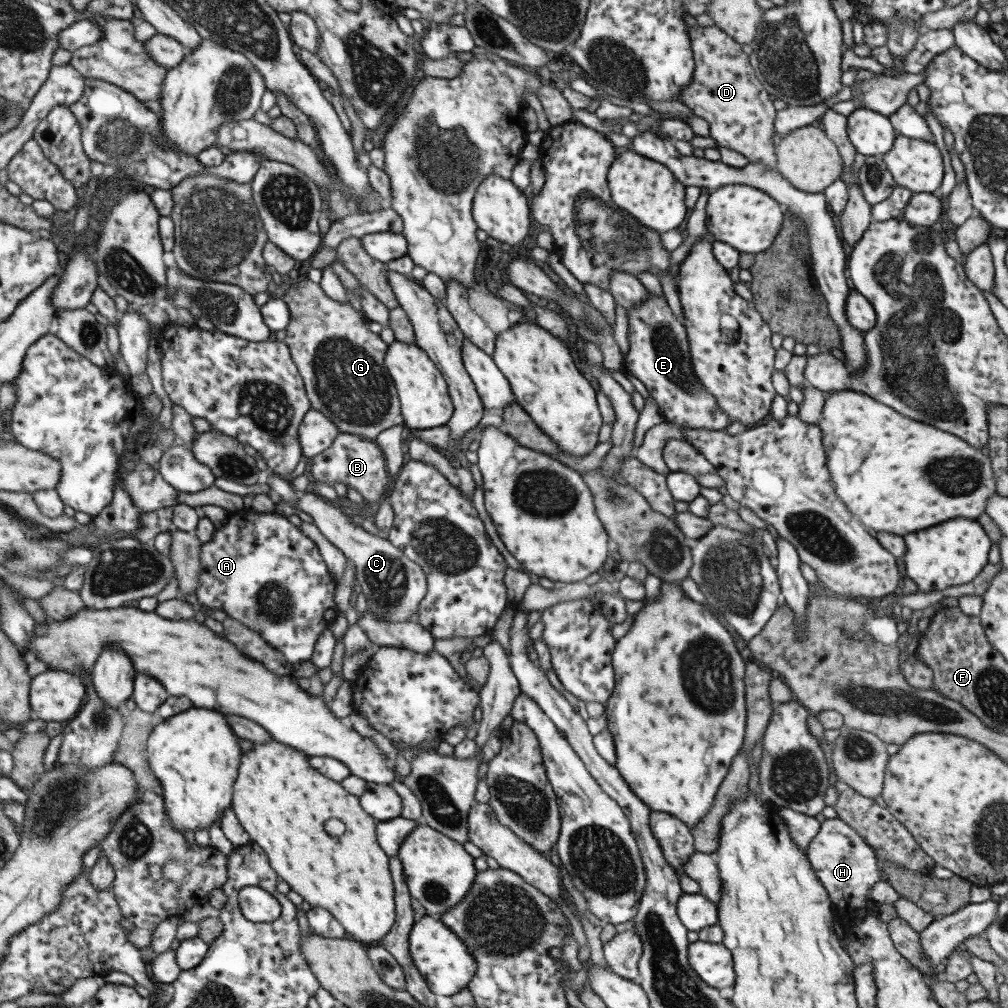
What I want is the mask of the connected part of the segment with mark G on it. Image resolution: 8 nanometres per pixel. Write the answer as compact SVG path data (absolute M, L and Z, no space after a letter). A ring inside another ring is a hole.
M305 279L296 285L279 293L289 314L283 342L288 346L291 360L303 381L311 409L324 414L339 432L360 435L368 440L373 440L385 428L403 423L394 384L384 365L387 346L378 334L369 330L369 322L350 304L339 304L325 296L318 284Z

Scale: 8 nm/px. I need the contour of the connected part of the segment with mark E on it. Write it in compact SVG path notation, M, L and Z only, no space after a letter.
M647 293L647 300L626 310L627 315L627 341L628 350L625 353L625 370L637 378L649 393L662 412L665 422L675 424L675 426L689 427L692 429L707 429L712 431L725 430L730 422L729 419L718 409L713 395L709 395L702 388L702 384L696 380L692 371L690 356L688 351L687 336L684 327L677 322L671 309L667 306L666 299L661 296L653 296Z

